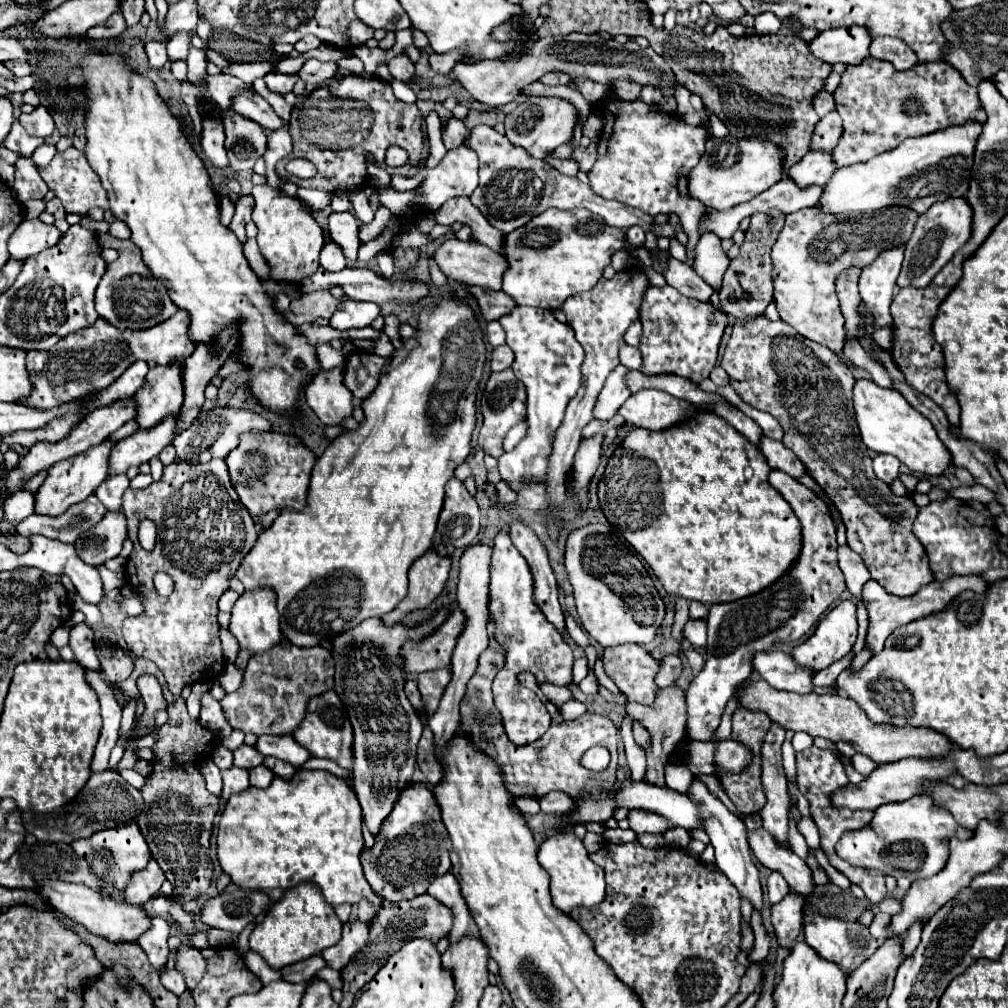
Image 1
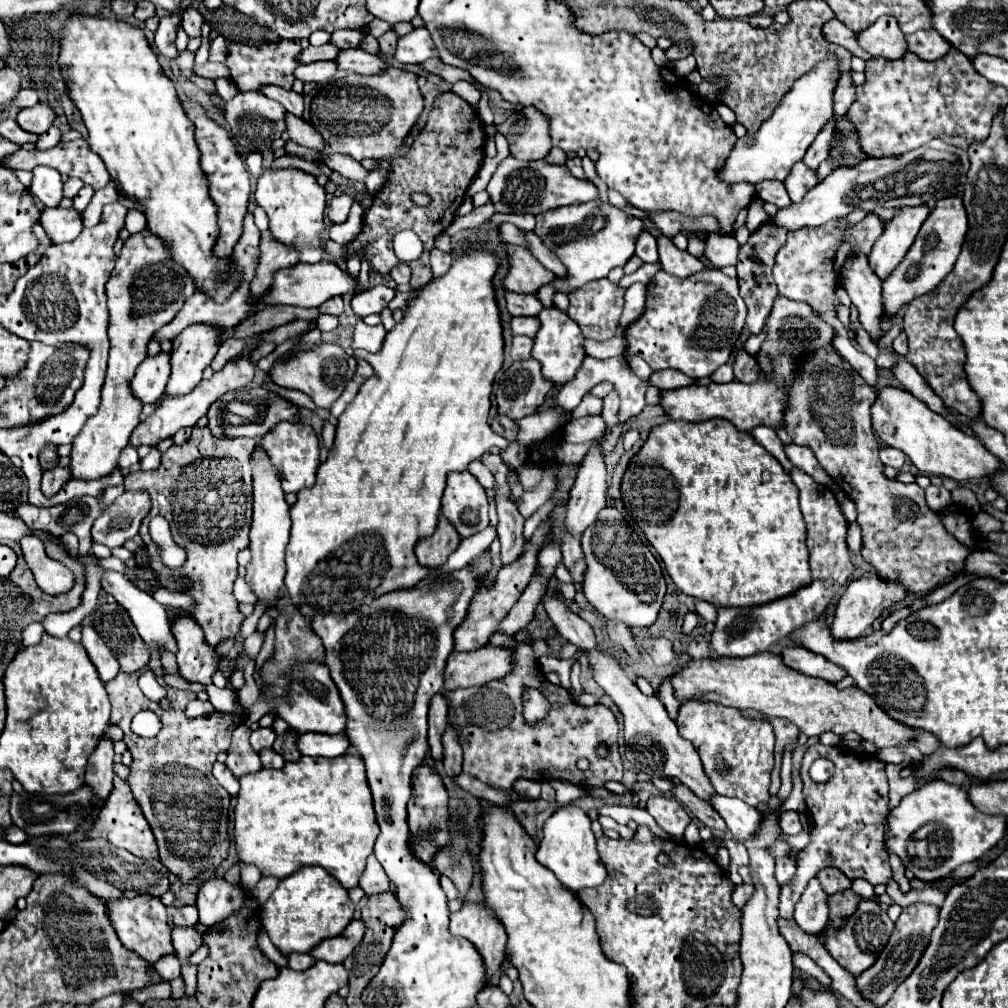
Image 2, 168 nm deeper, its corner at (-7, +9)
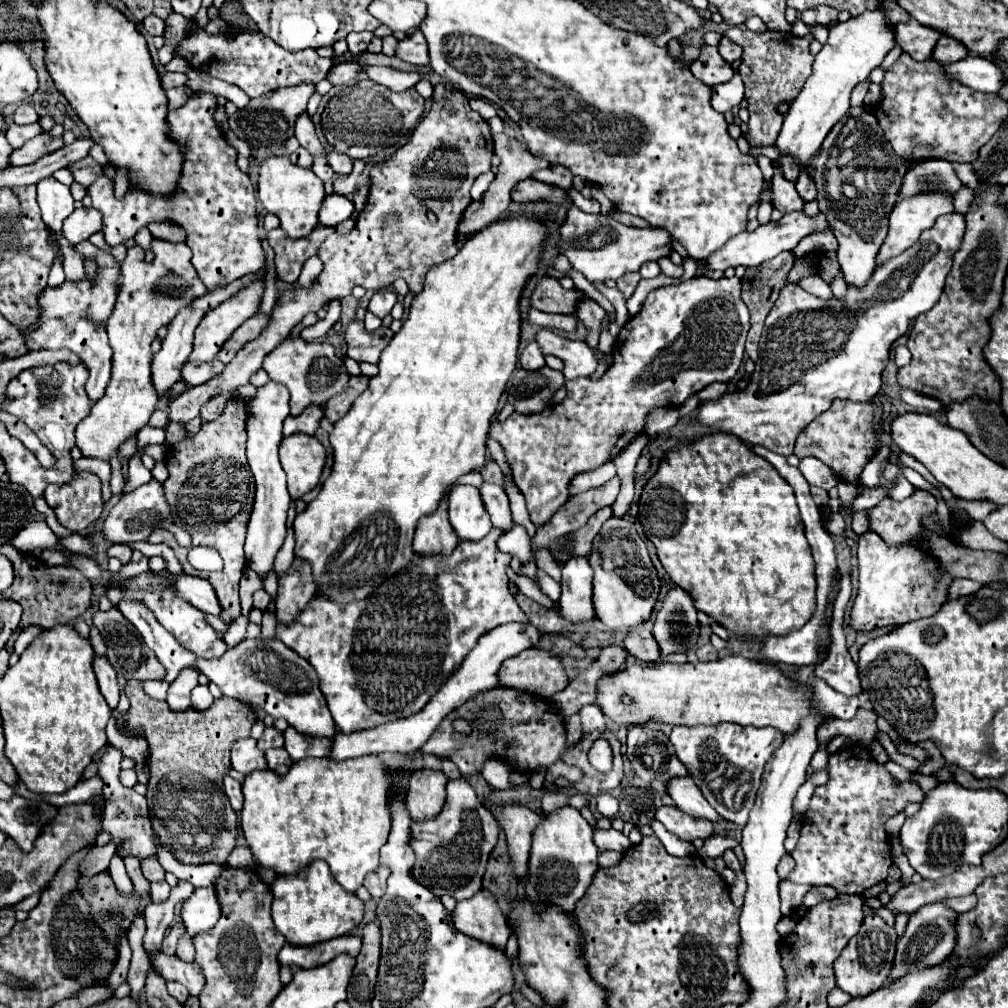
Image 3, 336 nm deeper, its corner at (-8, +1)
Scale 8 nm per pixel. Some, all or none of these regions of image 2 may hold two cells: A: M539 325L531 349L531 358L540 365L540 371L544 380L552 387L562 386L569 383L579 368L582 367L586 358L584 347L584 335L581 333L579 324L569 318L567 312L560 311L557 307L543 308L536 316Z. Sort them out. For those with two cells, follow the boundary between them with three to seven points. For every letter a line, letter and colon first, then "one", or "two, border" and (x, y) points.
A: one

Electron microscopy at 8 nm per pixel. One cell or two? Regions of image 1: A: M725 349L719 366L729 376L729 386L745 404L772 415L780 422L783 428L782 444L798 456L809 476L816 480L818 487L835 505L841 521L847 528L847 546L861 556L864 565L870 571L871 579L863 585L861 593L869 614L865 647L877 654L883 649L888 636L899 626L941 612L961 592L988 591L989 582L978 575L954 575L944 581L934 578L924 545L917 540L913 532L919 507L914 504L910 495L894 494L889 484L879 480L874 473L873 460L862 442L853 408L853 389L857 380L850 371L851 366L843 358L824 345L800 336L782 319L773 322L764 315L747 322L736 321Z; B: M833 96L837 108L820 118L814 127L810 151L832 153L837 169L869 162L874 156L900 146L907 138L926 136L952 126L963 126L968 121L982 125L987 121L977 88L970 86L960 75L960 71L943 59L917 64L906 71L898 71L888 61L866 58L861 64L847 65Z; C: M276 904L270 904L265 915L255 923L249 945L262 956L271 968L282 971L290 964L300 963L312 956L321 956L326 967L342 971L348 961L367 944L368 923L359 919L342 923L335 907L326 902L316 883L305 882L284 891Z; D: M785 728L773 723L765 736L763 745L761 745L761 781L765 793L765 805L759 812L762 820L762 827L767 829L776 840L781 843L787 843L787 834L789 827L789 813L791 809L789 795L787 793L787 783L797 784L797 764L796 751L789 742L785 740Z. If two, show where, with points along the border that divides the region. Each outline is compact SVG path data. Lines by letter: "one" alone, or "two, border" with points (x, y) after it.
A: two, border (934, 578), (917, 591), (905, 596), (887, 593), (874, 579), (870, 579)
B: two, border (836, 109), (841, 120), (842, 130), (835, 146), (831, 150), (832, 152)
C: two, border (343, 923), (339, 939), (319, 955)
D: two, border (785, 740), (782, 743), (781, 751), (783, 772), (787, 782)

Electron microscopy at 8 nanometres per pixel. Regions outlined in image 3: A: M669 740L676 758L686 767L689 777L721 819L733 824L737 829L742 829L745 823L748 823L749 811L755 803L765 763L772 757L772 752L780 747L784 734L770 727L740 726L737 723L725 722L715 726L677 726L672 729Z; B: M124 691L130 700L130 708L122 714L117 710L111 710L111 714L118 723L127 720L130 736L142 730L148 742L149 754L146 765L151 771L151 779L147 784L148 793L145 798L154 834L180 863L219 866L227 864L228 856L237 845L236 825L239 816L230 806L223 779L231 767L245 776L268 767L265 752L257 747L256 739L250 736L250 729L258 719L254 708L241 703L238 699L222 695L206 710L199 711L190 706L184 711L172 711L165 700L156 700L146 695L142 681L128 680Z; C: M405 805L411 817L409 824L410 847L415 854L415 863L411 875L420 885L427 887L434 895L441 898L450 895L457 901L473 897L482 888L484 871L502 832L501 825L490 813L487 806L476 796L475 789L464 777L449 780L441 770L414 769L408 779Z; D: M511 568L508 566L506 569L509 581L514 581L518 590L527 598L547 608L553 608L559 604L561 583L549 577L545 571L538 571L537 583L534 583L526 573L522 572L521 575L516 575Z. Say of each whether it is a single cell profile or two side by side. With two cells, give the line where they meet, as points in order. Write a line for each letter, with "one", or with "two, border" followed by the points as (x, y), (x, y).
A: one
B: two, border (250, 737), (240, 737), (231, 745), (231, 766)
C: two, border (449, 780), (445, 785), (446, 795), (441, 809), (434, 816), (421, 821), (411, 820)
D: two, border (537, 583), (539, 588), (557, 604)

